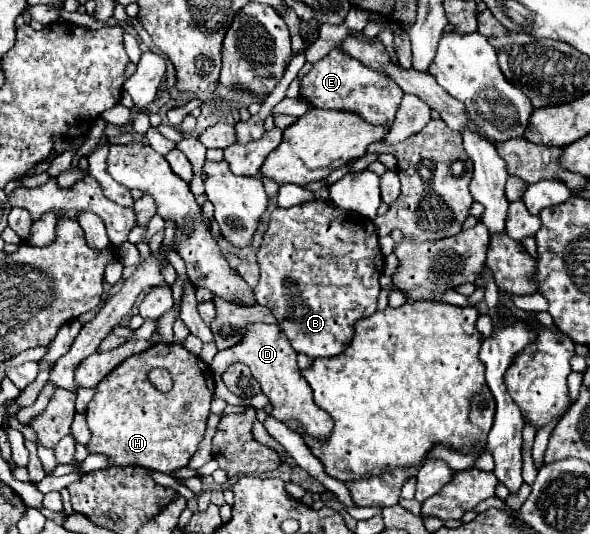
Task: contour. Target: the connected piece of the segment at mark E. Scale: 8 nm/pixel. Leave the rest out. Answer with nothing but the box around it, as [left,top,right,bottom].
[303,48,403,124]

